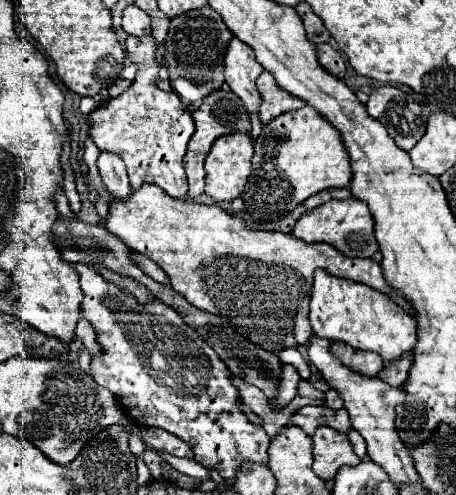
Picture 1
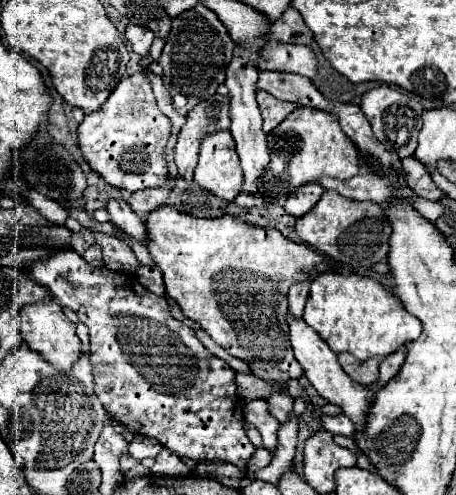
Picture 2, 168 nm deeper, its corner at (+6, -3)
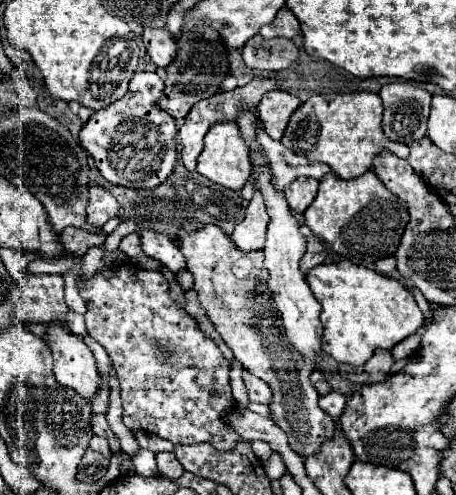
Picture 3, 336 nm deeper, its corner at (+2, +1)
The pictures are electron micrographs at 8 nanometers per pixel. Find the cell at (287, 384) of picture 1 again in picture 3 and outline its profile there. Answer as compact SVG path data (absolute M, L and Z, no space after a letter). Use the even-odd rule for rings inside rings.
M275 453L263 465L265 465L265 473L267 473L269 479L281 479L285 475L285 471L287 471L283 461L281 461L281 457L275 455Z

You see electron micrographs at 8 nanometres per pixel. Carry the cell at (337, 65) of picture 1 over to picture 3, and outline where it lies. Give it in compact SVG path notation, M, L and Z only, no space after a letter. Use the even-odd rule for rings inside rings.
M253 35L243 45L243 61L249 69L257 71L281 71L297 59L299 49L289 39L263 39L261 35Z

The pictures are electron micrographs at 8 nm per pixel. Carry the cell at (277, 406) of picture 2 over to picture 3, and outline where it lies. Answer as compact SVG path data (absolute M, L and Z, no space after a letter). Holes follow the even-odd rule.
M243 371L243 383L247 387L247 395L249 395L251 401L265 403L265 405L271 401L271 389L267 387L267 383L263 383L261 379L257 379L249 371Z

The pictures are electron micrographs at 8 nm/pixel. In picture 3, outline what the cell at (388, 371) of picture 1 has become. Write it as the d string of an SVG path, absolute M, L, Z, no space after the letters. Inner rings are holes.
M417 331L415 335L409 335L409 339L403 339L401 343L397 343L397 347L391 349L393 359L399 361L405 357L411 357L419 349L419 343L421 343L421 331Z

